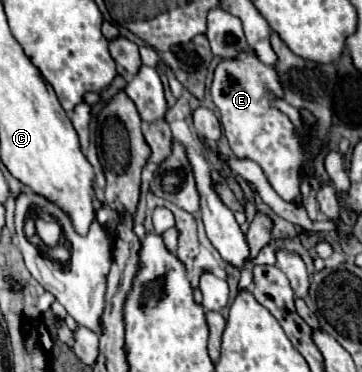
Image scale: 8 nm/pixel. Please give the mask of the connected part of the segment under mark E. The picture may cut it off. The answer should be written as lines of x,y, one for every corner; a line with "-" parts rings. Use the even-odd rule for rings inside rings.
239,52
235,60
221,60
215,68
211,96
221,112
221,124
237,158
257,162
273,190
285,202
301,200
301,164
305,158
299,132
291,120
273,106
275,98
283,98
283,84
273,66
265,66
251,52

